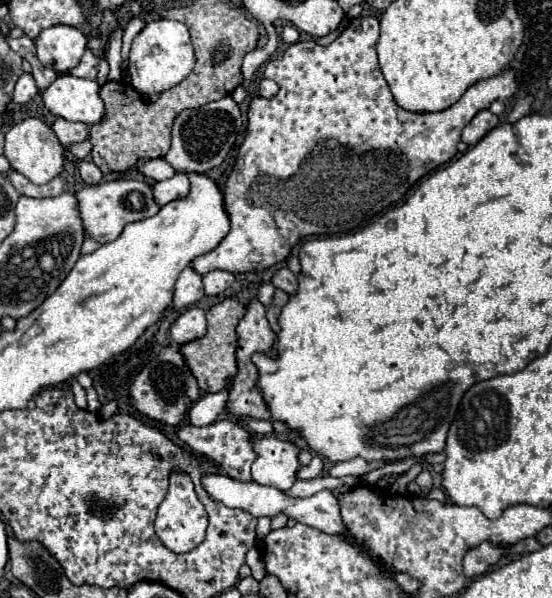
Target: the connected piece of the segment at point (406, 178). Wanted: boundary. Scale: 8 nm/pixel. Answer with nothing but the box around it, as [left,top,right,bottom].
[193,16,517,274]

